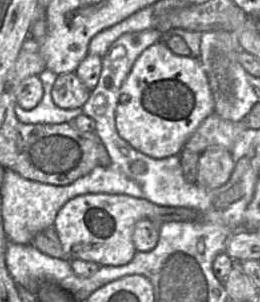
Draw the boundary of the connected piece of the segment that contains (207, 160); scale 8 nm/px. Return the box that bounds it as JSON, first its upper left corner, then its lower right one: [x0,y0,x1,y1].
[196,146,234,190]

